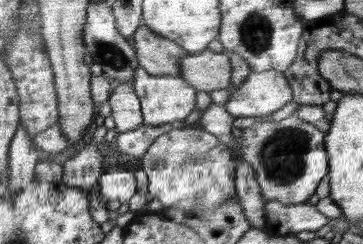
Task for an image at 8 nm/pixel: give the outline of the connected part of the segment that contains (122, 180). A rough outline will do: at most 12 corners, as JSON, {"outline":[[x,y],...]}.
{"outline":[[113,167],[99,178],[105,200],[130,201],[135,175]]}

